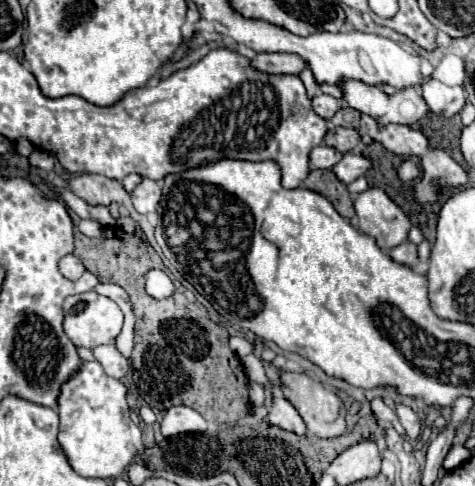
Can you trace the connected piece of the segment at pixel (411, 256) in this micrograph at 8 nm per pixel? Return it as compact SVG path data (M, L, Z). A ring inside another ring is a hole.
M404 242L404 244L400 244L400 246L396 246L396 248L392 248L392 250L388 250L386 252L396 264L402 264L402 266L414 266L414 264L418 264L418 254L416 254L416 246L414 244L410 244L410 242Z

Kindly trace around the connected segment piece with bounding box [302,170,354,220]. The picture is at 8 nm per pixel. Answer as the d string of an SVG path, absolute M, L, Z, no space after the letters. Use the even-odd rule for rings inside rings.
M312 170L302 186L326 196L342 218L348 218L348 220L354 218L352 198L350 198L346 186L340 184L340 180L336 180L336 176L332 176L332 170Z

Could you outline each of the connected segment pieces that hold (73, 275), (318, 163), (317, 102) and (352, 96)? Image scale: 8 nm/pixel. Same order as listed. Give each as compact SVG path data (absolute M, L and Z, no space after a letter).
M74 254L64 256L64 258L60 260L58 268L60 268L62 276L66 276L68 280L78 280L78 278L84 274L84 266L82 266L82 262L80 262Z
M318 146L312 150L310 154L310 162L312 166L316 168L332 168L334 164L338 164L342 160L342 152L336 150L336 148L330 148L330 146Z
M316 94L314 98L312 98L312 110L320 116L320 118L324 118L324 120L330 120L334 114L336 114L336 110L340 108L340 102L338 100L334 100L332 96L328 96L328 94Z
M358 80L340 84L344 102L362 114L372 116L380 124L414 124L428 112L428 106L416 88L404 88L386 94L380 86L370 86Z

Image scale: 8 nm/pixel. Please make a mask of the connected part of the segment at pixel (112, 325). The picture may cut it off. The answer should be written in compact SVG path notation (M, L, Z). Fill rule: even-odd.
M94 290L84 292L84 294L76 294L76 296L68 296L64 300L64 314L66 314L64 316L66 336L76 346L84 346L84 348L96 348L96 346L114 342L122 330L122 320L124 320L120 306L110 298L96 294Z

